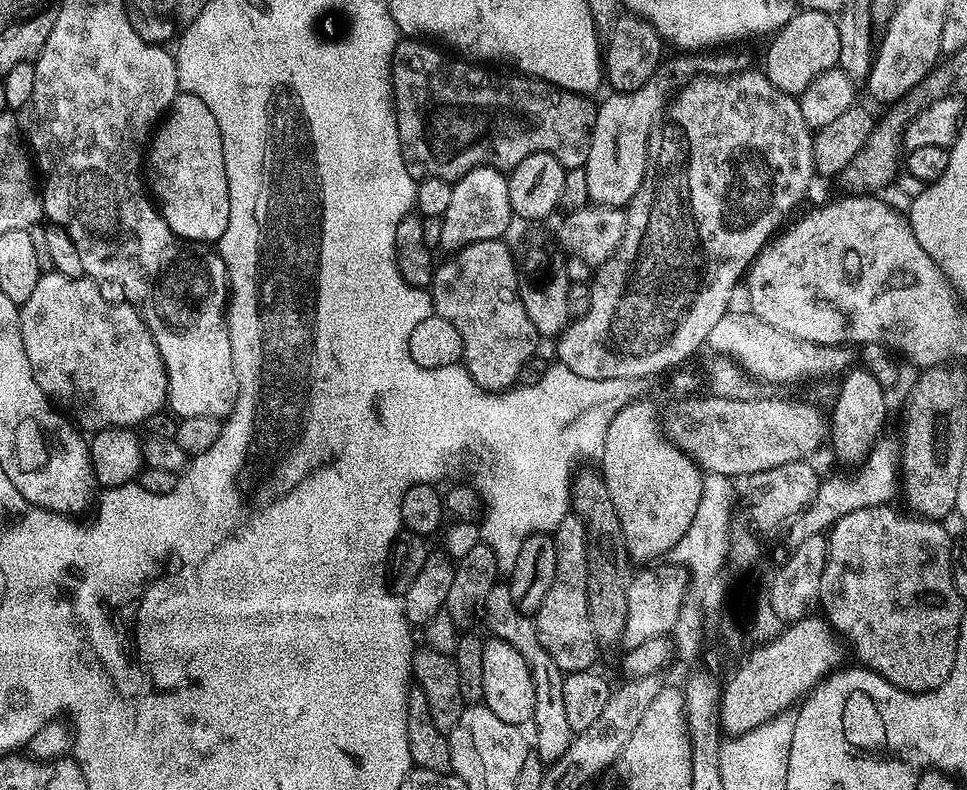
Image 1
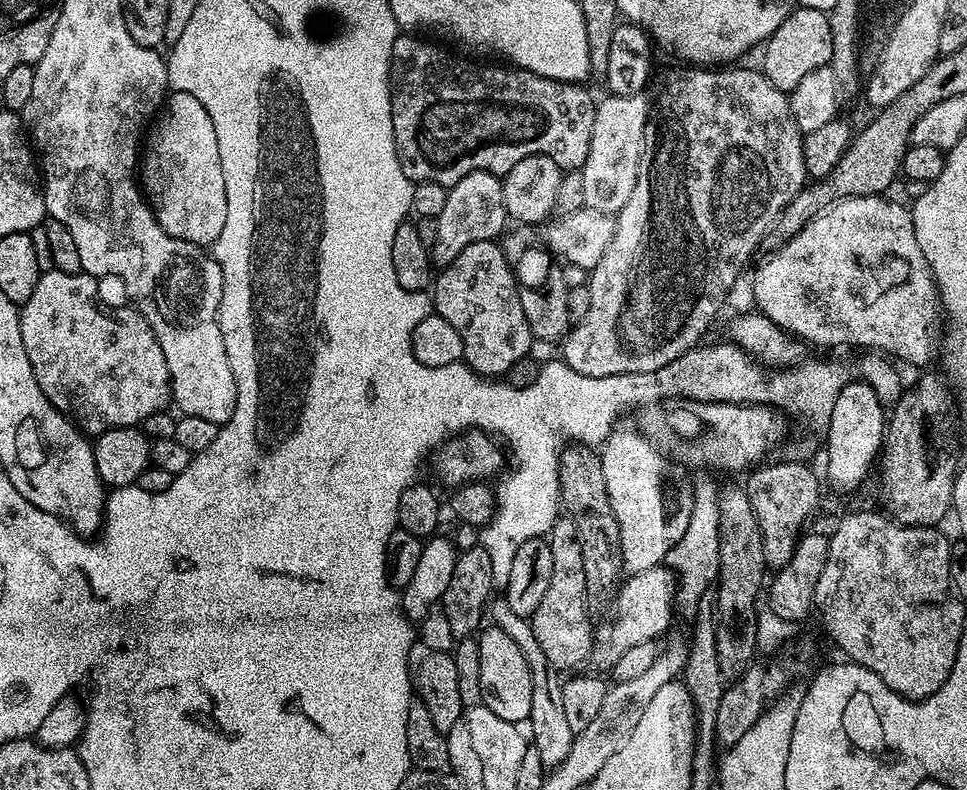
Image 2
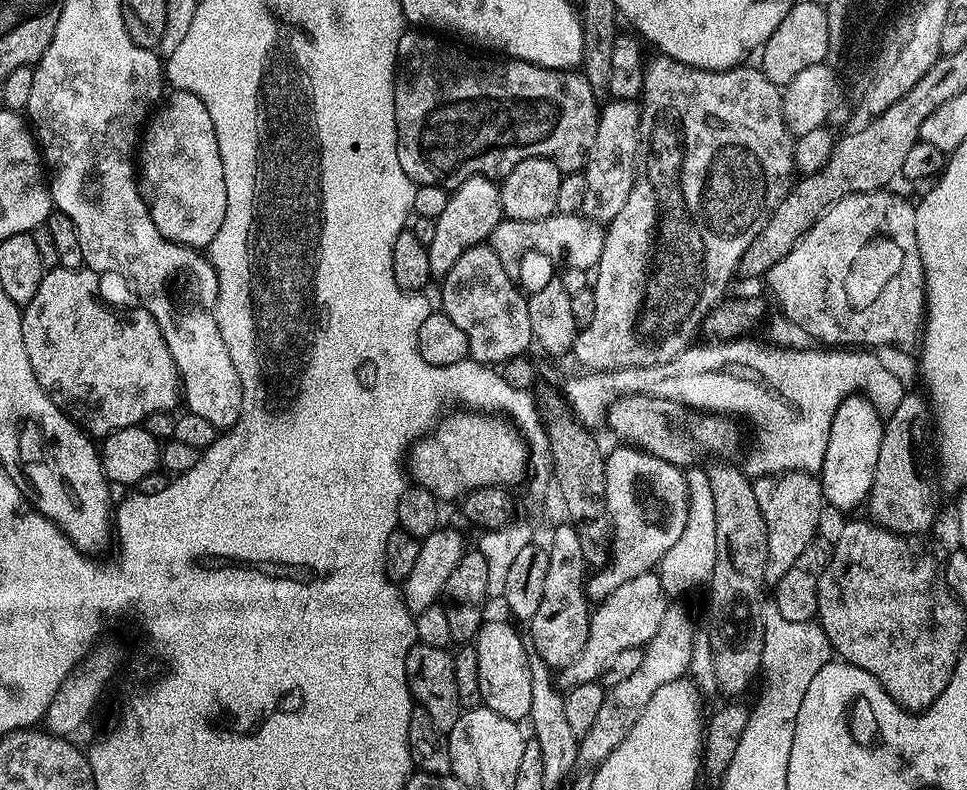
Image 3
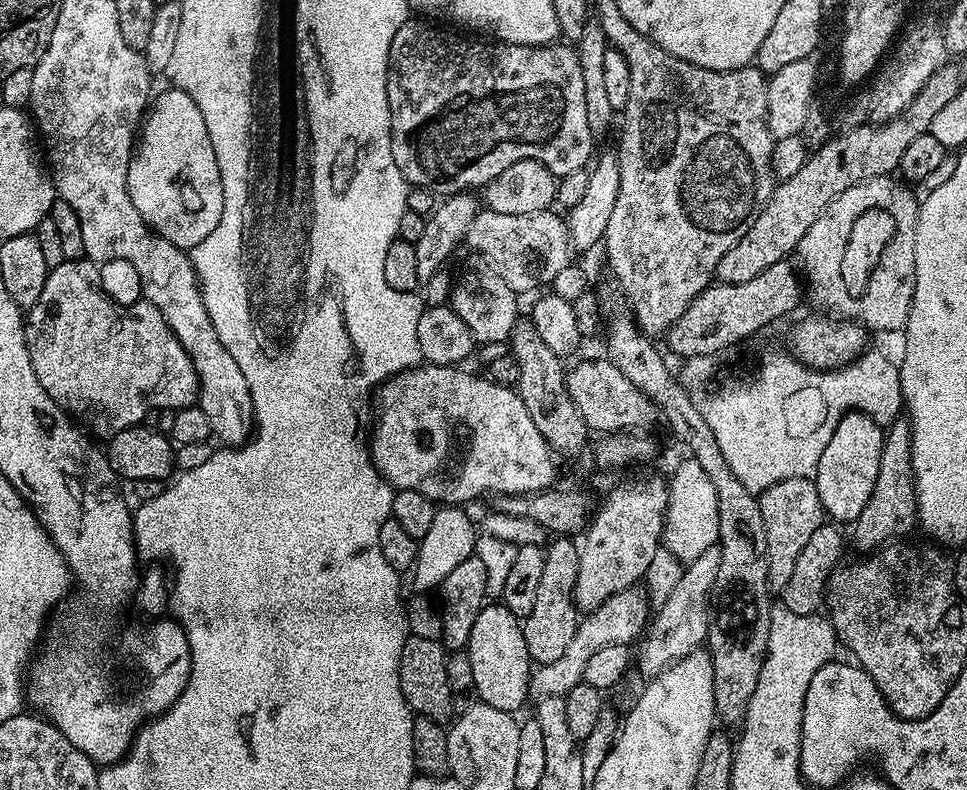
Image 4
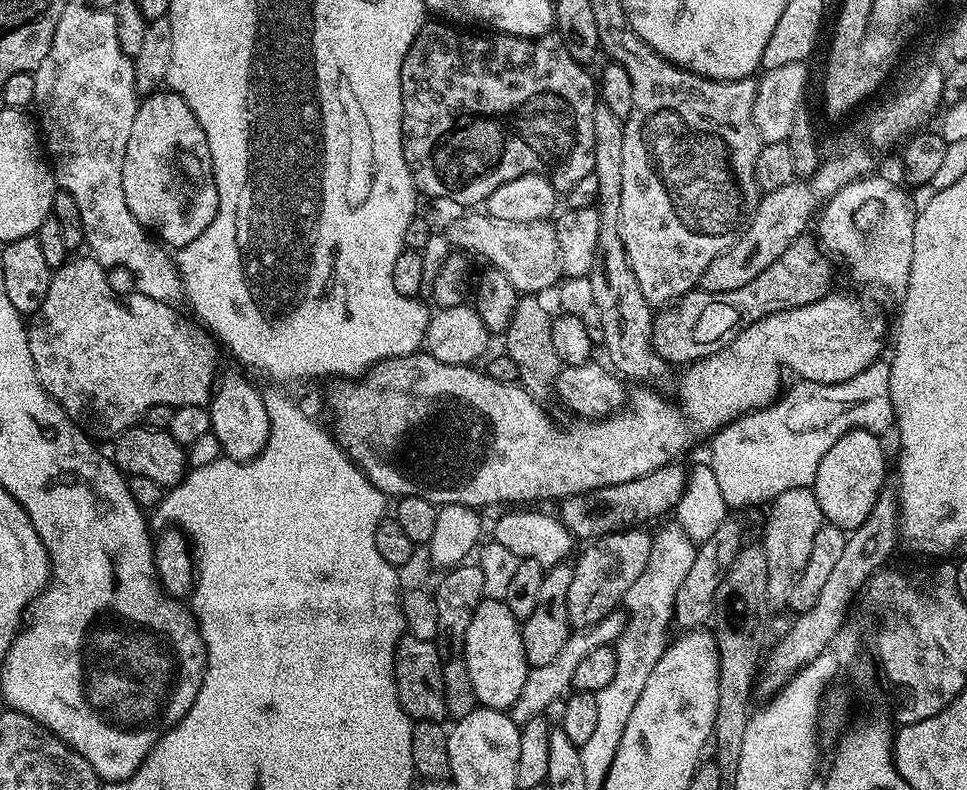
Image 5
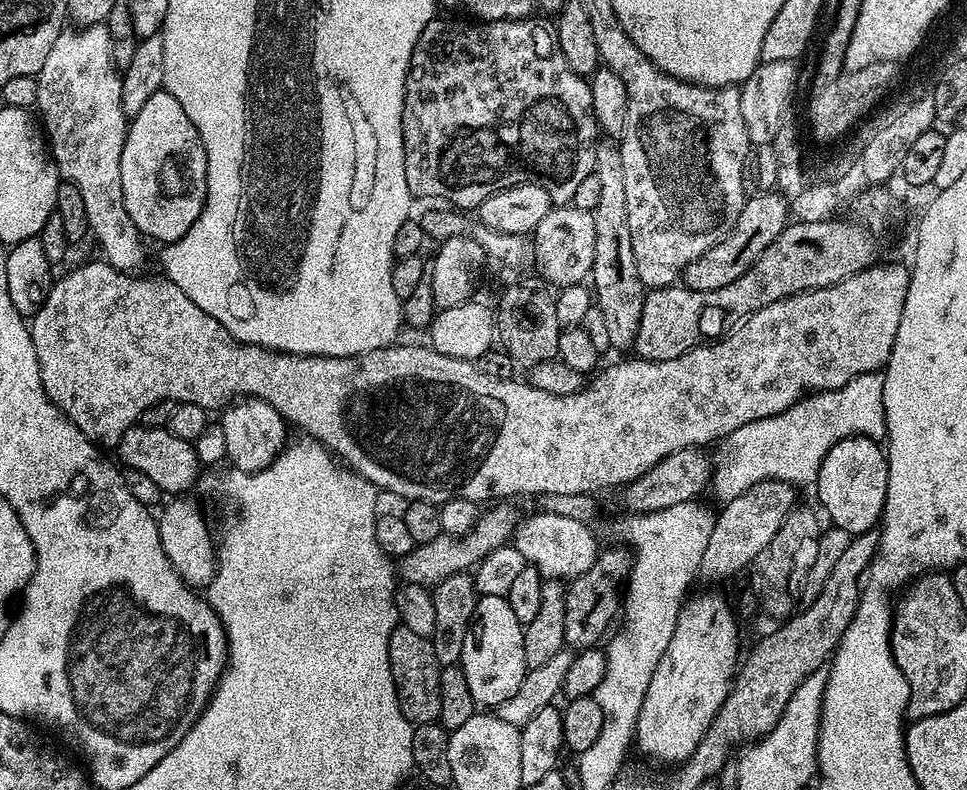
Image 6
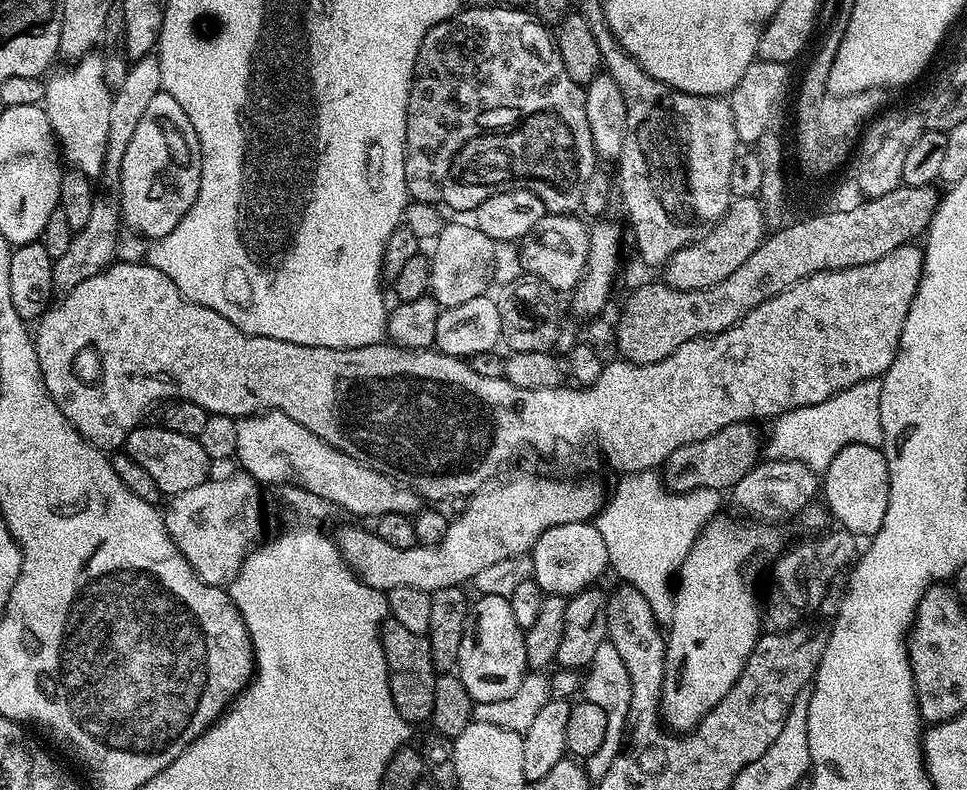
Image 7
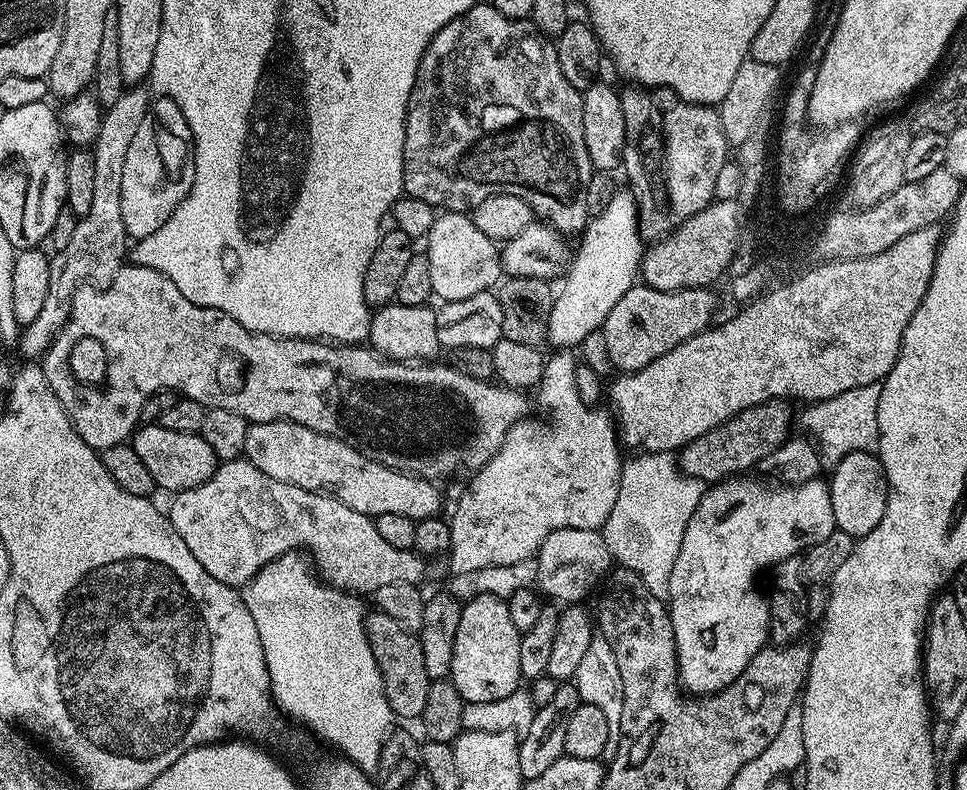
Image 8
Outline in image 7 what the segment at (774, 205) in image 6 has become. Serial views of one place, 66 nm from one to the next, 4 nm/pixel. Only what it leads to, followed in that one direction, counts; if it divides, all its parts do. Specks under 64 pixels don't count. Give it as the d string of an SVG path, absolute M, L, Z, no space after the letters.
M756 196L733 199L727 214L711 225L709 232L712 233L705 240L697 239L668 259L662 268L663 283L683 292L697 292L726 282L726 278L730 278L730 274L734 274L734 270L738 270L738 266L742 266L764 241L766 227L760 200Z

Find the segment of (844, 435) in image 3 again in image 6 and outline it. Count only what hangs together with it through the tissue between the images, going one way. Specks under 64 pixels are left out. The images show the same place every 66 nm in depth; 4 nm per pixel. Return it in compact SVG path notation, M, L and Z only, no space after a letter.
M847 436L842 442L835 444L822 458L822 466L816 475L814 491L835 527L846 530L851 536L860 536L864 532L871 532L881 523L888 489L888 457L885 449L877 441L868 436Z

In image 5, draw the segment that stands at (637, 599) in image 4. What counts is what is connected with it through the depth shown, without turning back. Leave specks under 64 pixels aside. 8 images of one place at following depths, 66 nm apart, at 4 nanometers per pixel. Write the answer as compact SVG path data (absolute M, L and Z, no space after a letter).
M617 610L606 614L606 618L602 618L594 626L573 631L569 635L566 646L562 646L561 652L547 666L529 667L528 677L522 686L522 694L518 694L518 702L514 702L514 706L510 709L512 721L523 726L535 716L544 716L550 705L555 700L561 699L572 688L574 670L580 665L582 658L586 658L592 650L598 647L615 645L623 634L627 622L628 617L623 611Z

